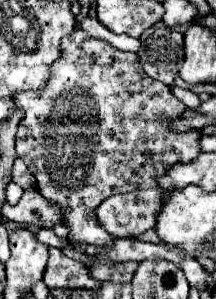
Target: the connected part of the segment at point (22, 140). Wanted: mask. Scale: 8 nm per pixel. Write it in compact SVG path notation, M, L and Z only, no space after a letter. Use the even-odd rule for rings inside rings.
M76 28L70 36L62 38L62 56L52 64L50 68L50 80L48 80L48 86L42 90L42 92L24 92L24 94L18 94L16 102L18 102L18 108L22 108L26 112L24 120L20 122L18 126L18 136L16 136L16 152L18 156L24 160L24 164L28 166L28 170L36 176L36 186L40 190L40 194L54 202L56 206L62 206L64 210L64 216L66 216L66 226L70 228L70 236L68 238L78 238L78 242L74 244L94 244L94 246L100 246L100 248L106 248L108 244L112 244L114 240L110 238L110 234L106 230L102 230L102 226L94 220L94 206L98 206L102 200L106 200L108 196L114 196L114 194L120 194L120 192L132 192L132 190L146 190L146 188L156 188L156 190L162 190L158 184L156 184L156 176L158 174L164 174L170 166L174 164L184 164L184 162L190 162L192 158L198 156L200 152L200 146L198 146L198 140L200 140L200 132L184 132L184 134L174 134L170 130L170 120L174 120L176 116L180 116L184 112L186 106L182 106L182 102L178 102L178 98L174 98L174 94L170 94L170 88L164 86L162 82L156 82L152 80L144 70L142 70L142 64L138 60L138 56L134 52L122 52L114 46L110 46L108 42L102 42L102 40L96 40L96 38L90 38L84 30Z

